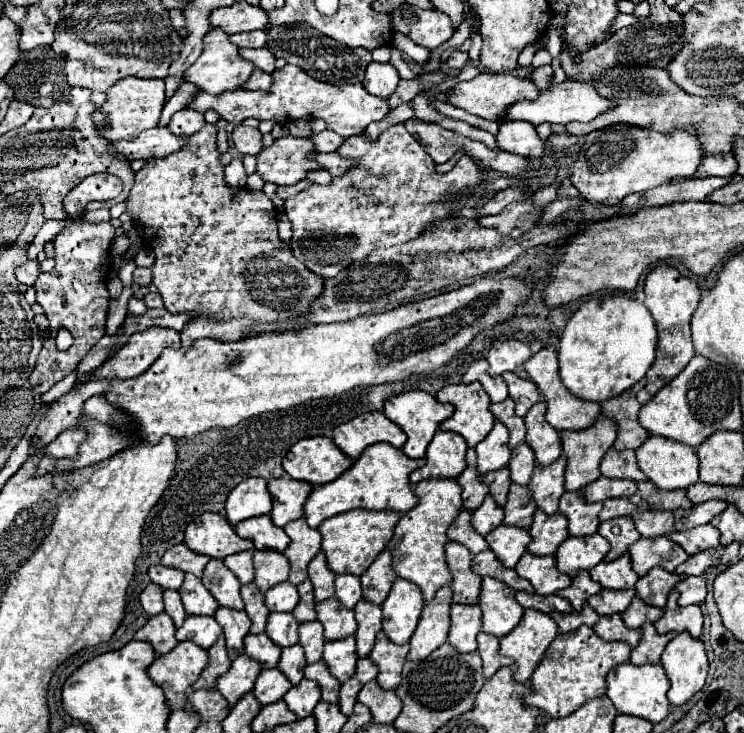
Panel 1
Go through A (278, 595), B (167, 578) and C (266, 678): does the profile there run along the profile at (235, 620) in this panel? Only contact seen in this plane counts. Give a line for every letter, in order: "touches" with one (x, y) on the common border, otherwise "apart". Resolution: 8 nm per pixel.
A: apart
B: apart
C: apart

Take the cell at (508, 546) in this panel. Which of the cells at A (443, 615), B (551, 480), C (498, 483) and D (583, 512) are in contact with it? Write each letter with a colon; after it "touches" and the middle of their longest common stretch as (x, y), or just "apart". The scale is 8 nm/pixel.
A: apart
B: apart
C: apart
D: apart

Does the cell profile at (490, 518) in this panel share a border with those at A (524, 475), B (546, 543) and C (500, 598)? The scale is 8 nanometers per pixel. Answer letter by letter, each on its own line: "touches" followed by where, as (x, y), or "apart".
A: apart
B: apart
C: apart

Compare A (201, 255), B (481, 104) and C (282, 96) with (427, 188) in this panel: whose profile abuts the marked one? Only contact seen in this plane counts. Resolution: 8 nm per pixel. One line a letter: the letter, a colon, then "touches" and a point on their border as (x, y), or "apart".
A: touches (303, 264)
B: apart
C: touches (354, 135)

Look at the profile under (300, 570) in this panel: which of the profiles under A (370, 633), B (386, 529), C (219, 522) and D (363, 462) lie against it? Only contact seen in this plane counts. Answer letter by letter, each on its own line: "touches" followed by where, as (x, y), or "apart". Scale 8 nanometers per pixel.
A: apart
B: touches (321, 538)
C: apart
D: touches (307, 523)

